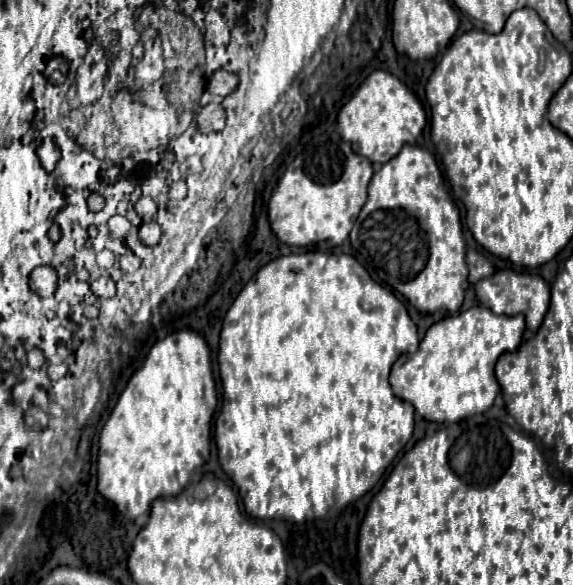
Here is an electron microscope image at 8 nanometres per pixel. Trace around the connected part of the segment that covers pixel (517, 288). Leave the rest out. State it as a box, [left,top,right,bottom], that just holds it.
[475,270,549,332]

